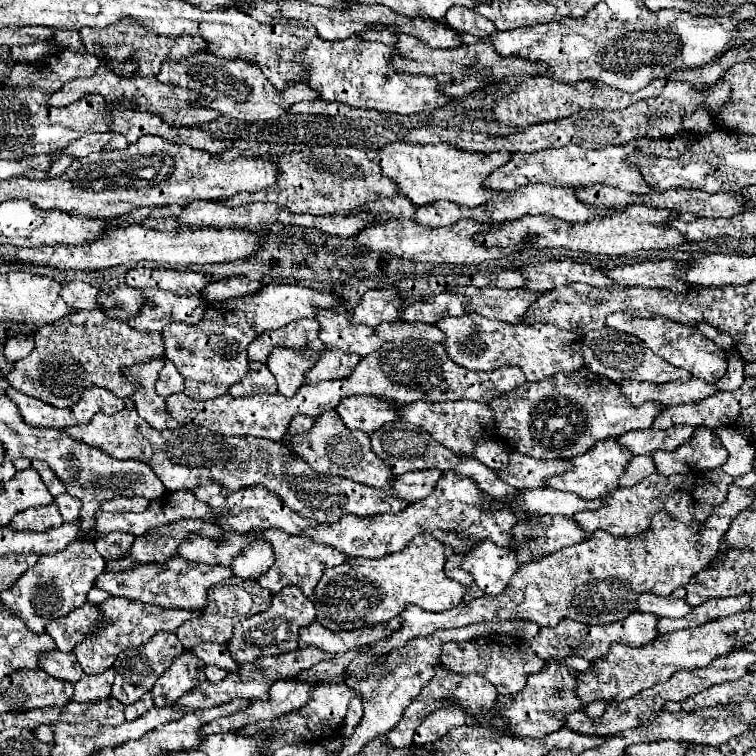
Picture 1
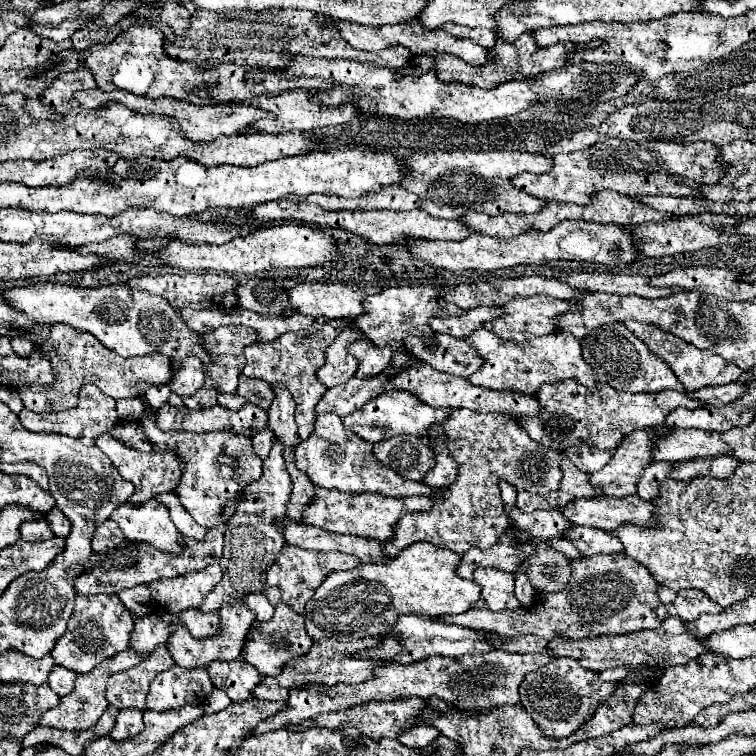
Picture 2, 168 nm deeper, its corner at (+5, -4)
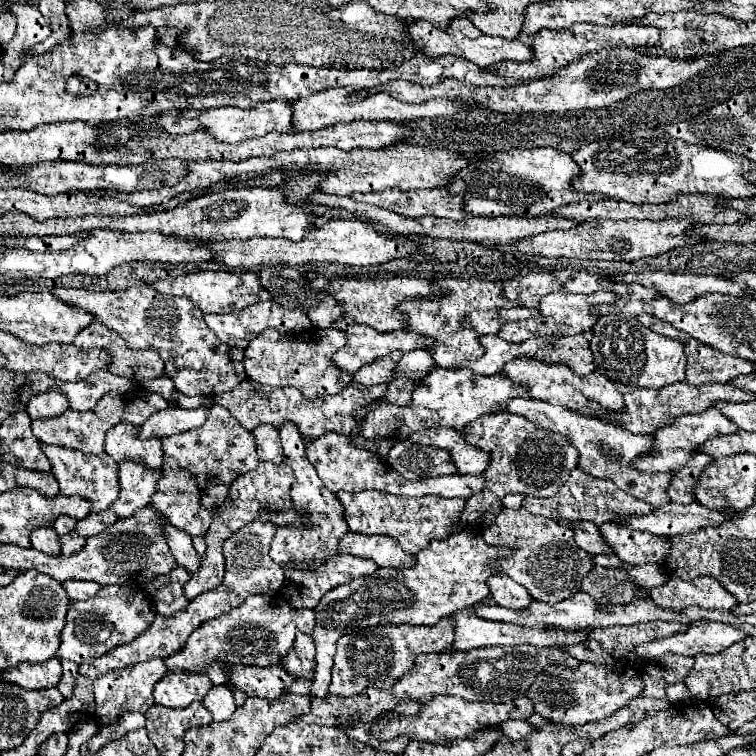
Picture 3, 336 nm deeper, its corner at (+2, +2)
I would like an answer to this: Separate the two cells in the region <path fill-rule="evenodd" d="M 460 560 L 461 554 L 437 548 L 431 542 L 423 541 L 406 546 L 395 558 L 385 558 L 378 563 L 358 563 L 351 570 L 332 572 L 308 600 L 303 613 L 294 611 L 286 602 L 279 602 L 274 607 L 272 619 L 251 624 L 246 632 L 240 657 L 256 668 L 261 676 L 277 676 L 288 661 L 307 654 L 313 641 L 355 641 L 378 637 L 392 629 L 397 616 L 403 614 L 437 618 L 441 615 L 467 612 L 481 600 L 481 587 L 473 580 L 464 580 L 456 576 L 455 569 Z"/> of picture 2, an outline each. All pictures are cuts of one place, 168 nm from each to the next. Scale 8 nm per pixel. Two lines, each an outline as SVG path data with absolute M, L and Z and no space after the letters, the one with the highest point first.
M423 541L406 546L395 558L385 558L378 563L358 563L351 570L332 572L318 586L303 611L309 637L312 641L355 641L378 637L389 631L396 623L398 615L418 614L437 618L441 615L467 612L481 600L481 587L473 580L464 580L456 576L455 569L460 560L461 554L437 548L431 542Z
M279 602L274 607L272 619L250 625L240 657L256 668L261 676L277 676L288 661L307 654L312 643L305 627L304 613L294 611L286 602Z

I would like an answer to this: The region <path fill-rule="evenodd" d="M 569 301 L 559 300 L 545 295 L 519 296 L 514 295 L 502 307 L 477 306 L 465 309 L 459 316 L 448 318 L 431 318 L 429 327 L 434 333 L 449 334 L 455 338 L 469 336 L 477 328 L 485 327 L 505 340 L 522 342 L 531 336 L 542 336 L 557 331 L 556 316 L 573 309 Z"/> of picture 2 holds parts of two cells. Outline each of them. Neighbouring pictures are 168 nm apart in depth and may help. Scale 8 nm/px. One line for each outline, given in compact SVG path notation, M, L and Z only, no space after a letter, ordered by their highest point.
M545 295L519 296L501 307L504 314L483 327L505 340L522 342L531 336L542 336L557 331L556 316L573 309L569 301Z
M477 306L465 309L459 316L431 318L429 327L434 333L449 334L449 336L461 338L469 336L473 330L483 327L484 323L499 318L503 314L501 307Z

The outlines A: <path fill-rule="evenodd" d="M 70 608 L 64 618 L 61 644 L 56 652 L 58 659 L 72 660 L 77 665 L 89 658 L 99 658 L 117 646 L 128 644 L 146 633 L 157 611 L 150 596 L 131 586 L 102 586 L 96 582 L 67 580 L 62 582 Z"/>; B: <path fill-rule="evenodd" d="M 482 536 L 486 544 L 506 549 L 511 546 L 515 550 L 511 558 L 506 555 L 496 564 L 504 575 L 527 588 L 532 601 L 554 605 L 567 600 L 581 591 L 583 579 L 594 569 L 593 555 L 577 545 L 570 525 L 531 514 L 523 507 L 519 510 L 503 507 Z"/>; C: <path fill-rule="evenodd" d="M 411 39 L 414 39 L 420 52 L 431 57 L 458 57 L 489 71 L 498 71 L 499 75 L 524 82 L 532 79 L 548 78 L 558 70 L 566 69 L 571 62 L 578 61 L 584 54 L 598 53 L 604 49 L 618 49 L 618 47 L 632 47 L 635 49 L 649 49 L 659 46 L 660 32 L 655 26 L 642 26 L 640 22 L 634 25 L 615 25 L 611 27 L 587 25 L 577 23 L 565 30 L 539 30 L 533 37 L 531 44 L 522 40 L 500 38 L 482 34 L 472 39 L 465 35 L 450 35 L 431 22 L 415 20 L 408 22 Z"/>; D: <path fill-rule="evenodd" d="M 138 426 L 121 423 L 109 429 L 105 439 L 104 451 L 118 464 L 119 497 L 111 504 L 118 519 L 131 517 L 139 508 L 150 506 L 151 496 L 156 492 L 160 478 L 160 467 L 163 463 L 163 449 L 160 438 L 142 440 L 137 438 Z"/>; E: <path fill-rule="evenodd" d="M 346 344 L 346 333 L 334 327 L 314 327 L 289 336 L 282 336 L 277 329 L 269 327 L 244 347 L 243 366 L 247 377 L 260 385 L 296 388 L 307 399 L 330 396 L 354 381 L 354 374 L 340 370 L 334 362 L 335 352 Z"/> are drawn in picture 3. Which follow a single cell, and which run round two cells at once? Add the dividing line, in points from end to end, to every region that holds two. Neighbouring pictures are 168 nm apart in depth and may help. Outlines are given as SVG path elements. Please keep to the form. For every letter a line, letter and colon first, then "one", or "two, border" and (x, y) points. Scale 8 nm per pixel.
A: two, border (102, 587), (88, 599), (70, 603)
B: one
C: two, border (531, 44), (530, 46), (533, 51), (532, 60), (525, 62), (507, 60), (486, 67)
D: two, border (118, 464), (121, 461), (134, 461), (159, 469)
E: one

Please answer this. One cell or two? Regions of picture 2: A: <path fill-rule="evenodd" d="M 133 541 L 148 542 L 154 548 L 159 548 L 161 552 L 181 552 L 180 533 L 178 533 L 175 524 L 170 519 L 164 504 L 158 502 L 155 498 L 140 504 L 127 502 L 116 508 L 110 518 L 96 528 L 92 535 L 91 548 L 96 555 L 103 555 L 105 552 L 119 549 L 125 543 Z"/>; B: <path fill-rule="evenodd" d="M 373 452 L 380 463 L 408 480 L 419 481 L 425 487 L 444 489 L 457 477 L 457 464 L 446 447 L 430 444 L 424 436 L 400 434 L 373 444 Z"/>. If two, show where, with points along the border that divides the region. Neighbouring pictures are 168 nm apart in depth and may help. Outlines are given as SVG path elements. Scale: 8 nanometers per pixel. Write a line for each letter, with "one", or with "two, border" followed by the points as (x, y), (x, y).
A: two, border (111, 517), (119, 529), (127, 541)
B: two, border (430, 444), (435, 454), (435, 463), (419, 481)

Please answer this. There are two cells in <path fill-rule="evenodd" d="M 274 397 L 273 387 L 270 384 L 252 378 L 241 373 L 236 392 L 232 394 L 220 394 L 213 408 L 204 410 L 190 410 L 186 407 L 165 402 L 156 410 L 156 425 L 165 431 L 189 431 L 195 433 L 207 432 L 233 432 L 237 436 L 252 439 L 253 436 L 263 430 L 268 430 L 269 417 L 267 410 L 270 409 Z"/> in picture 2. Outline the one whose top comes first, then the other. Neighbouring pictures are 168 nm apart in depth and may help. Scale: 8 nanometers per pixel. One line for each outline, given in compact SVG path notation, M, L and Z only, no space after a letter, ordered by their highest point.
M241 373L236 392L218 395L217 403L219 406L232 411L240 410L242 405L248 403L256 404L267 411L270 409L273 397L274 391L270 384L264 380L259 380L259 378L248 377Z
M167 401L162 407L156 410L155 415L156 425L160 430L165 431L189 431L195 433L233 432L237 436L252 439L258 432L269 429L268 412L264 408L252 403L244 404L240 410L232 411L227 410L223 406L219 406L218 403L213 408L190 410L186 407L179 408L178 405L169 404Z

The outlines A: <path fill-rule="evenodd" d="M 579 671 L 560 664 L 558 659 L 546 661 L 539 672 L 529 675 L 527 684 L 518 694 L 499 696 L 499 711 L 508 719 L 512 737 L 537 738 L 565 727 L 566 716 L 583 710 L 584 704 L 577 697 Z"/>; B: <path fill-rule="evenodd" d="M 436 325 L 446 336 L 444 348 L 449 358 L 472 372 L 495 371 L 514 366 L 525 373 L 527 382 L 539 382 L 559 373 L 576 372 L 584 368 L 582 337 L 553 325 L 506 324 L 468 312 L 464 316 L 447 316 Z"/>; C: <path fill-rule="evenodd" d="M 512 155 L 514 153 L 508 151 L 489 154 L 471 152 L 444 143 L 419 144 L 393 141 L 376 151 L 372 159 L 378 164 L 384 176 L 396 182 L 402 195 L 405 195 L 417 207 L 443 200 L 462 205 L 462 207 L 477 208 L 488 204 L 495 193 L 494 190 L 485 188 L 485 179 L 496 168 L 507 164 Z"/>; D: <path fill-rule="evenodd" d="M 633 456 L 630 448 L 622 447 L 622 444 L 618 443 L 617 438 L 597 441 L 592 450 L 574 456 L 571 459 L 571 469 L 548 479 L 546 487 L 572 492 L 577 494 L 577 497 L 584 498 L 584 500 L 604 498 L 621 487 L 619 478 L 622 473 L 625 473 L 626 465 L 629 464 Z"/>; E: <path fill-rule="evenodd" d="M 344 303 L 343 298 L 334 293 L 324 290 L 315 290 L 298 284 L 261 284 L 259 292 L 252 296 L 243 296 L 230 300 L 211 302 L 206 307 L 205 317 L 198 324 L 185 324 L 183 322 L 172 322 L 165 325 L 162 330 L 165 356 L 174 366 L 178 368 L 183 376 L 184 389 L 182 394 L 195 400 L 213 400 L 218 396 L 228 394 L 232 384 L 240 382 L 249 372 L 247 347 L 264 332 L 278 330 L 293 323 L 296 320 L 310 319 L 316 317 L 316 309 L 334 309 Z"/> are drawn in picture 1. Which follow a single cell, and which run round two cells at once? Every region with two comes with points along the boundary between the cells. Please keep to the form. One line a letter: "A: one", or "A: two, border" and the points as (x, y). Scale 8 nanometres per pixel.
A: one
B: one
C: one
D: one
E: one

